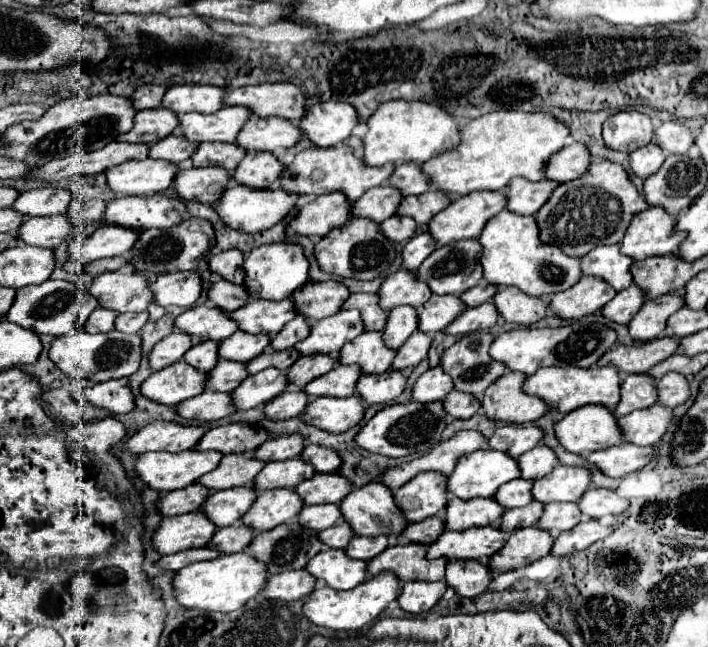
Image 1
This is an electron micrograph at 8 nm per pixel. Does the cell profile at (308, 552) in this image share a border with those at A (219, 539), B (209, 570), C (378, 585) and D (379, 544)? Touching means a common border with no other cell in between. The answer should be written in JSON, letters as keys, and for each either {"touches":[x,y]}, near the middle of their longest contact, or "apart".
{"A":{"touches":[251,541]},"B":{"touches":[259,560]},"C":"apart","D":"apart"}

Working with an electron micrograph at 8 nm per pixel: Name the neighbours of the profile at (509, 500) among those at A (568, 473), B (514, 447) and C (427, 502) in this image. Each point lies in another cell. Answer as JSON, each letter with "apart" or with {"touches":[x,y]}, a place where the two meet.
{"A":{"touches":[531,490]},"B":"apart","C":"apart"}

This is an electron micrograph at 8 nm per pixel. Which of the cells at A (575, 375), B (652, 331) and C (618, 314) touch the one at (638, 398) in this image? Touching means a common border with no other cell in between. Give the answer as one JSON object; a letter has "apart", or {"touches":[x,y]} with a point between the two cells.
{"A":{"touches":[620,393]},"B":"apart","C":"apart"}

